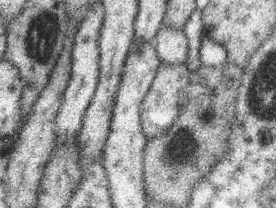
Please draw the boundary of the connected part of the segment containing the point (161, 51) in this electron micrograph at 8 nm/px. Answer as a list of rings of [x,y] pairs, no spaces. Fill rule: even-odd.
[[[164,24],[153,40],[157,57],[162,63],[171,65],[185,64],[188,58],[188,38],[183,28],[173,28]]]

